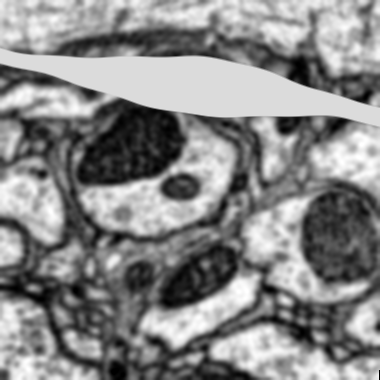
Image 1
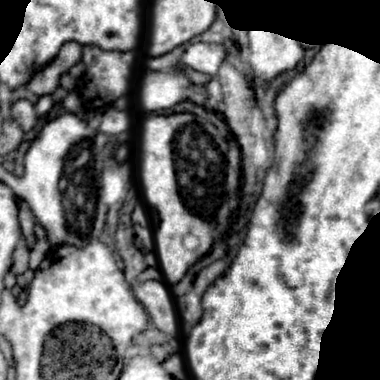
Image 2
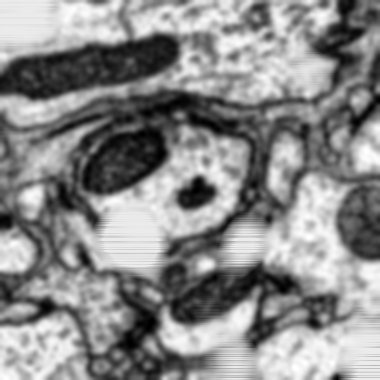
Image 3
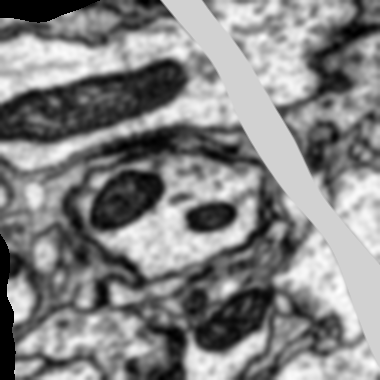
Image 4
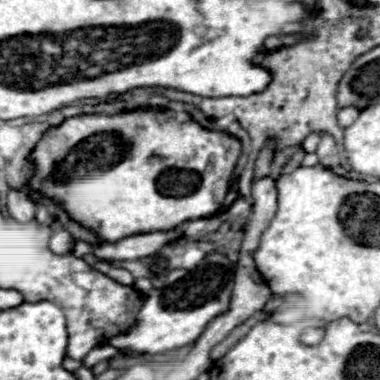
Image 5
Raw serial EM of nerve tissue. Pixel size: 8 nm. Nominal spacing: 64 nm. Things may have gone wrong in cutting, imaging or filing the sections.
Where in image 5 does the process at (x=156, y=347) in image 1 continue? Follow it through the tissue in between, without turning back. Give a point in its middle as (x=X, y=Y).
(x=140, y=378)

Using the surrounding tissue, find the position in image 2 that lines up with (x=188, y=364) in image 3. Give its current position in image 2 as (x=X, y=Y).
(x=25, y=130)

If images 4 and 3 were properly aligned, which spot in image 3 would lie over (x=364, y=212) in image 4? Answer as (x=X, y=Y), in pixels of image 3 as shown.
(x=325, y=216)

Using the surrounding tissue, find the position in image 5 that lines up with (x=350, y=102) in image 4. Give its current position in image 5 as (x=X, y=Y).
(x=305, y=102)

